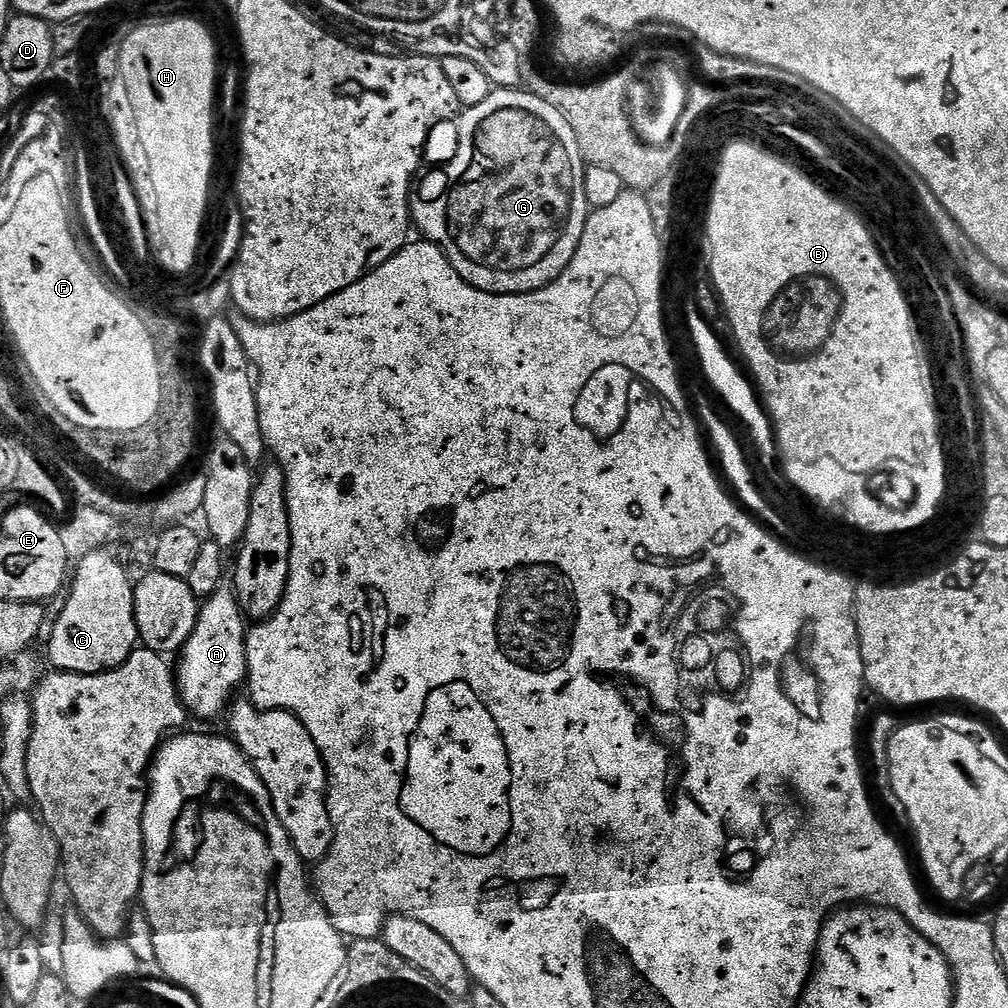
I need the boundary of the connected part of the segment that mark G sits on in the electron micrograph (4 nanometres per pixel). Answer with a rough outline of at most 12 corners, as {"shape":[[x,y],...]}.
{"shape":[[464,108],[415,231],[495,296],[553,284],[589,213],[562,114]]}

